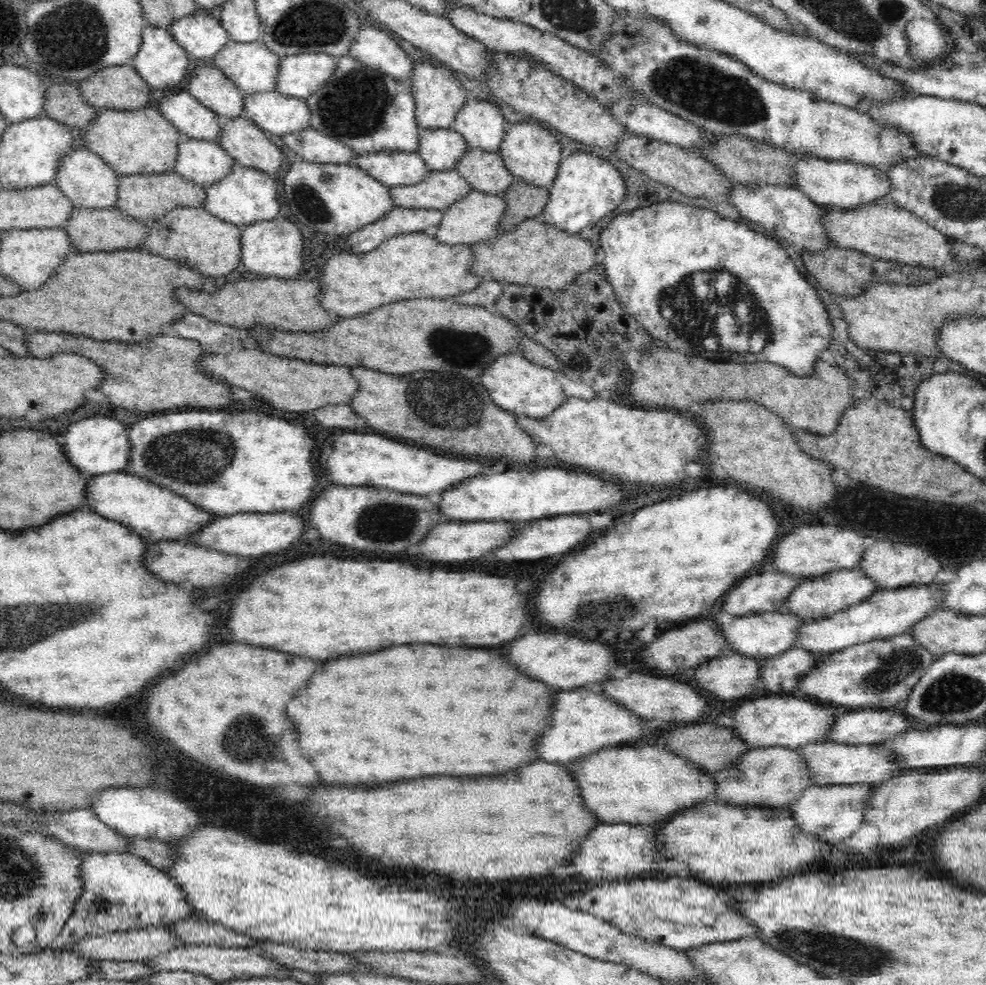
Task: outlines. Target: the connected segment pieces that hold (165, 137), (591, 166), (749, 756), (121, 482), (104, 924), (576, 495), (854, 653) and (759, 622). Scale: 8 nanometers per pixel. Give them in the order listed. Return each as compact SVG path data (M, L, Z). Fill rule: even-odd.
M149 106L134 110L98 110L97 117L85 130L86 134L82 143L84 148L97 154L120 177L174 170L180 143L185 139L181 132L159 110L152 110Z
M572 151L569 157L561 160L558 174L550 189L550 198L540 219L568 235L578 232L586 234L590 230L588 226L596 226L604 216L618 208L626 196L626 183L621 172L609 161L582 151ZM584 228L586 232L582 232Z
M774 746L766 748L750 748L732 765L714 772L714 800L741 807L754 806L759 808L786 808L790 802L800 798L802 790L812 785L809 773L805 768L798 751L786 747Z
M123 471L88 476L83 507L112 521L122 523L134 534L150 541L176 541L190 536L214 516L198 509L188 499L168 491L166 487Z
M80 853L80 898L72 906L72 914L68 916L62 928L62 934L51 942L52 948L62 949L66 944L74 944L81 938L92 937L100 930L125 931L136 927L163 927L174 924L186 916L192 916L192 909L188 907L184 893L180 887L172 881L168 873L164 873L158 867L152 866L145 859L132 853Z
M548 464L538 472L522 468L522 472L510 470L494 476L478 476L462 482L462 486L452 486L434 495L438 513L445 521L500 522L500 520L536 521L546 516L592 512L598 508L608 508L620 504L624 498L622 488L612 482L604 482L588 473L576 472L561 466Z
M907 633L862 642L820 655L812 668L800 676L796 691L789 695L834 706L841 711L893 710L897 703L904 701L912 692L922 672L928 670L935 658Z
M774 612L736 617L731 622L725 623L717 621L716 629L726 639L726 647L728 647L729 652L760 660L776 656L780 652L792 648L796 636L798 636L798 628L802 626L803 621L806 621L806 619L798 617L798 615L786 612Z

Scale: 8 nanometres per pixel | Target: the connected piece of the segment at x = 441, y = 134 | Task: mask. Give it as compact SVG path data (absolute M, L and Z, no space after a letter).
M453 128L421 129L419 132L418 153L430 171L456 169L468 150L466 139Z

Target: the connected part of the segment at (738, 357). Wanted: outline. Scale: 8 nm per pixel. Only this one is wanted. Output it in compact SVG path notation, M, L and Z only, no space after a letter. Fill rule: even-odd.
M667 200L614 218L610 226L602 232L599 241L606 252L604 267L607 279L619 304L642 325L654 342L670 350L714 362L726 363L735 360L737 363L748 365L770 362L790 370L799 377L809 377L820 362L821 352L828 349L832 342L831 316L817 290L814 290L814 284L808 282L798 270L780 242L773 239L769 233L761 234L749 230L746 221L742 219L732 222L710 209ZM706 270L728 270L736 274L742 283L732 279L732 287L736 292L730 298L730 273L719 271L712 282L712 276ZM732 303L735 303L733 312L738 318L736 324L730 311Z

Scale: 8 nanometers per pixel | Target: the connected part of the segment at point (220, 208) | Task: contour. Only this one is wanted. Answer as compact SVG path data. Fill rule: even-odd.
M236 165L230 174L206 188L205 209L215 217L245 228L258 222L272 222L280 212L276 182L264 171Z

